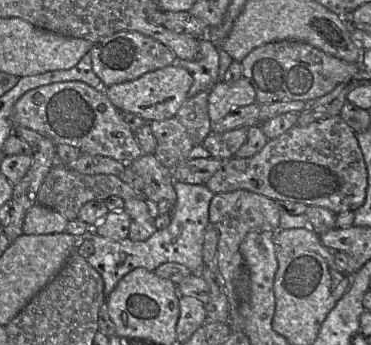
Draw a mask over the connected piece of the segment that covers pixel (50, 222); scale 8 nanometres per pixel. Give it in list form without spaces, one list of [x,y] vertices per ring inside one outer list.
[[[38,204],[28,209],[23,222],[26,235],[44,235],[66,232],[68,220],[61,213]]]

